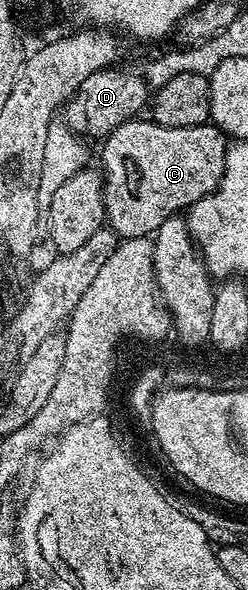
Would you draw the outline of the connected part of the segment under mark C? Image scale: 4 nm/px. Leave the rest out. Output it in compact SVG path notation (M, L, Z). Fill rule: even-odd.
M135 118L124 122L119 128L110 132L105 137L102 148L102 164L100 163L100 171L104 177L102 193L104 194L104 202L106 203L106 224L115 235L121 239L140 238L141 236L153 237L159 226L165 222L169 216L177 216L183 210L189 210L197 200L204 198L208 194L212 194L218 189L218 183L222 180L224 174L224 166L226 165L226 152L228 149L228 137L225 132L221 132L212 122L201 124L200 126L192 126L191 128L169 128L168 126L160 126L155 124L153 119Z

